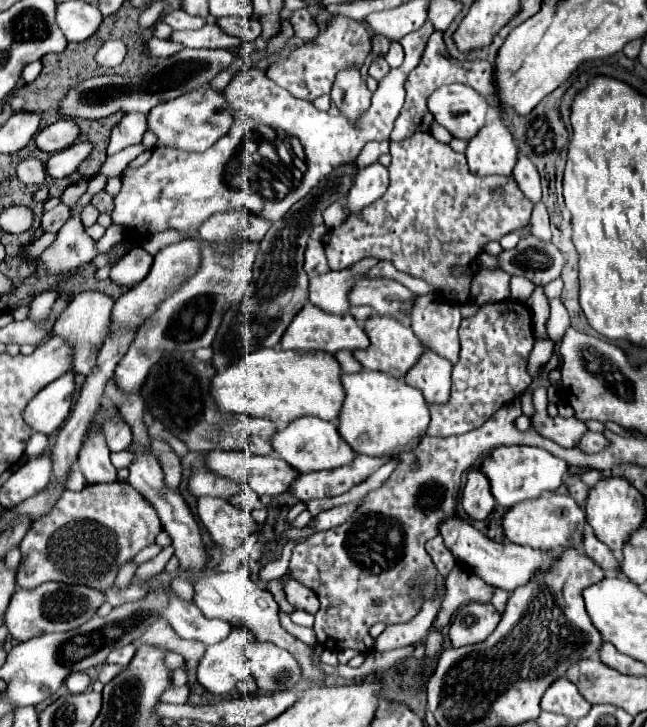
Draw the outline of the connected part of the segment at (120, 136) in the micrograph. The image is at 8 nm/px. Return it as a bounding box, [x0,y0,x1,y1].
[108,114,146,154]

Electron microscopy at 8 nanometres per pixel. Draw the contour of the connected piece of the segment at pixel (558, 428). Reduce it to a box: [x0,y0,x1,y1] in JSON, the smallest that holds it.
[532,388,586,448]

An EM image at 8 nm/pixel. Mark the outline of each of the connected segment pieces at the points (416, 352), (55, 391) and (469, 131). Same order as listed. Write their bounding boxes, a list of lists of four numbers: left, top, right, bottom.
[[354,314,424,378],[24,372,74,434],[428,84,488,140]]

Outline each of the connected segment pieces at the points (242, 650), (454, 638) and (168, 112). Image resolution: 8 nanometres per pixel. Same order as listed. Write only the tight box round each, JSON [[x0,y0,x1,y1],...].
[[196,628,252,694],[450,602,500,648],[148,84,234,152]]

